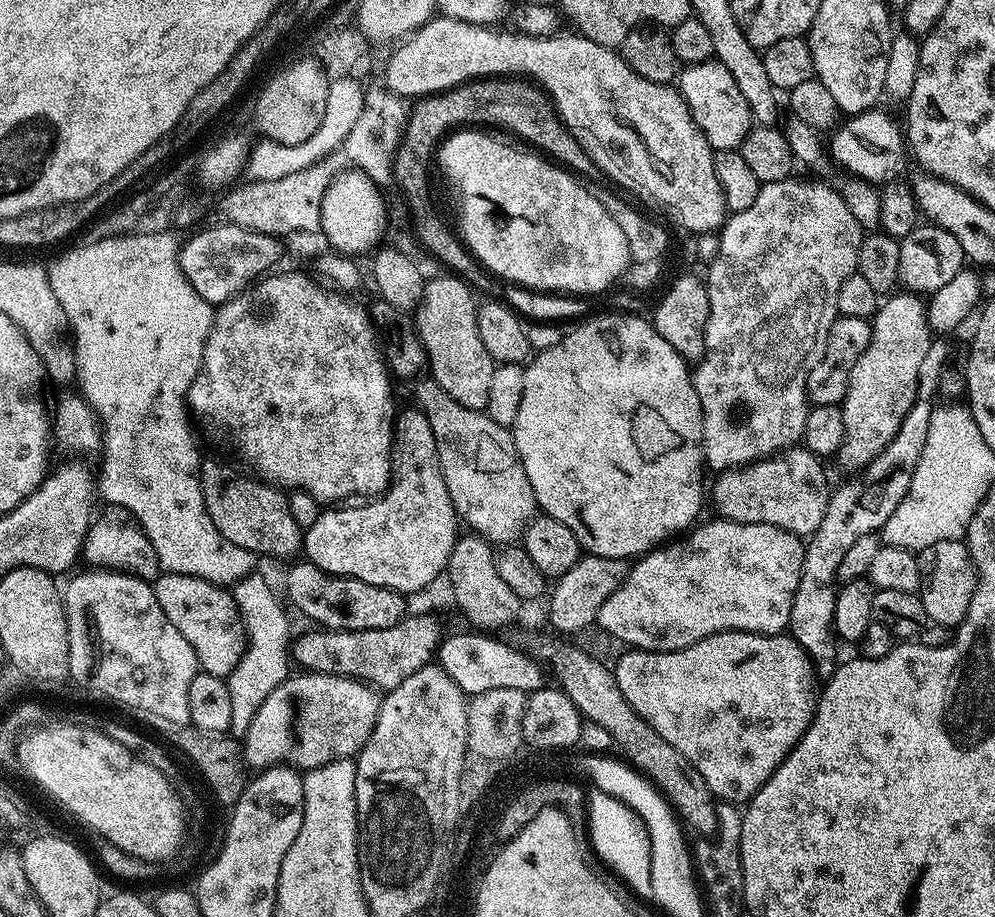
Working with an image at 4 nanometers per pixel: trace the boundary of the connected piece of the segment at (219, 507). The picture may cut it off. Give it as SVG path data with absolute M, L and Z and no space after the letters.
M205 459L200 465L202 498L210 519L227 542L255 553L284 560L302 548L302 529L294 522L289 497L281 489L251 475L243 476L224 464Z

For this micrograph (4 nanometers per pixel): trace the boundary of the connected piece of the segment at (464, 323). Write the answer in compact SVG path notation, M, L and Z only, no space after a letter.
M443 274L444 276L436 276L429 279L426 283L424 290L424 298L420 303L419 307L416 308L414 312L414 323L416 326L416 331L420 333L420 340L424 344L424 355L426 357L427 367L430 369L431 379L438 382L438 386L442 386L442 390L446 390L446 394L450 394L450 398L454 398L454 402L458 402L458 406L463 408L469 408L475 412L484 412L487 409L488 403L490 402L490 378L494 378L494 370L496 369L496 364L490 358L490 354L484 346L482 346L482 340L478 334L478 322L476 321L476 310L478 307L478 300L472 297L472 292L467 288L465 281L461 277L455 274Z

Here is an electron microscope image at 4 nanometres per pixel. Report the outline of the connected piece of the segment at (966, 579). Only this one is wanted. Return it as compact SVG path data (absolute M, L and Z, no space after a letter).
M947 540L934 542L934 546L926 546L918 553L920 562L919 597L922 606L926 606L929 621L955 629L966 618L966 610L970 610L970 602L976 593L978 573L968 545L964 540Z

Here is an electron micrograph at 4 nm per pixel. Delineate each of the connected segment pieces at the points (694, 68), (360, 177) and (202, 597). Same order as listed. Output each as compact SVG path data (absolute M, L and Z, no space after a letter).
M715 58L685 67L678 77L678 91L680 97L686 102L694 122L700 127L700 133L708 139L708 145L713 150L739 149L748 133L754 128L752 111L750 106L746 106L746 98L742 98L742 90L738 90L738 85L734 83L734 77L730 75L730 70L726 70L726 66L722 66L720 61Z
M337 171L328 181L320 207L320 232L328 239L332 247L329 249L353 258L359 257L359 252L371 253L380 244L387 224L388 208L384 205L384 196L366 173Z
M161 571L160 575L151 581L151 586L154 590L154 598L158 598L158 606L162 606L162 614L166 614L166 618L170 618L170 623L178 629L178 634L182 634L182 638L190 642L190 650L194 650L199 671L227 678L234 670L234 666L238 666L248 646L244 622L231 591L227 587L220 587L202 578L165 571Z

